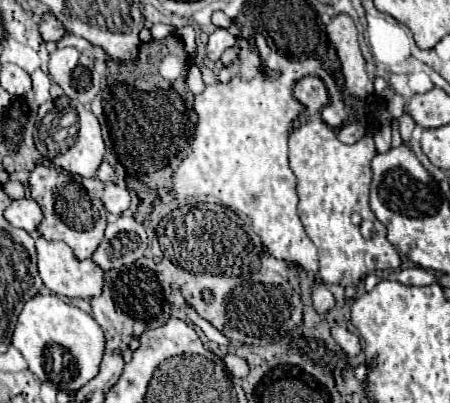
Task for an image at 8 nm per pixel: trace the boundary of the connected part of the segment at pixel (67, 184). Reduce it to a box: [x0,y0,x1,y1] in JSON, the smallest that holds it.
[29,164,107,260]

